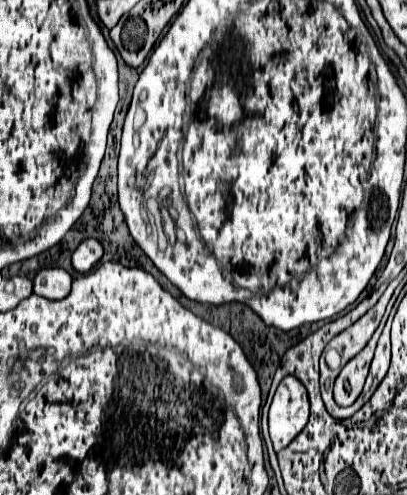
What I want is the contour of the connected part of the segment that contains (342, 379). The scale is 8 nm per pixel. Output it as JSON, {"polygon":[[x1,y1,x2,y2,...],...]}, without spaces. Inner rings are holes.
{"polygon":[[379,331,369,339,369,343,363,347,363,351,359,351,339,373,339,377,335,379,335,403,339,407,349,407,357,401,357,397,361,395,361,389,365,385,367,373,369,373,369,365,373,359,373,351,379,339]]}

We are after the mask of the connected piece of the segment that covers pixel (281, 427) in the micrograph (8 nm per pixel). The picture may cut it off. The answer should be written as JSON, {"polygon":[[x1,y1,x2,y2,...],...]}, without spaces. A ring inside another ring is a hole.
{"polygon":[[285,377,271,401,269,409,269,435,273,449,279,453,287,447,307,425,309,397,303,383,295,377]]}

